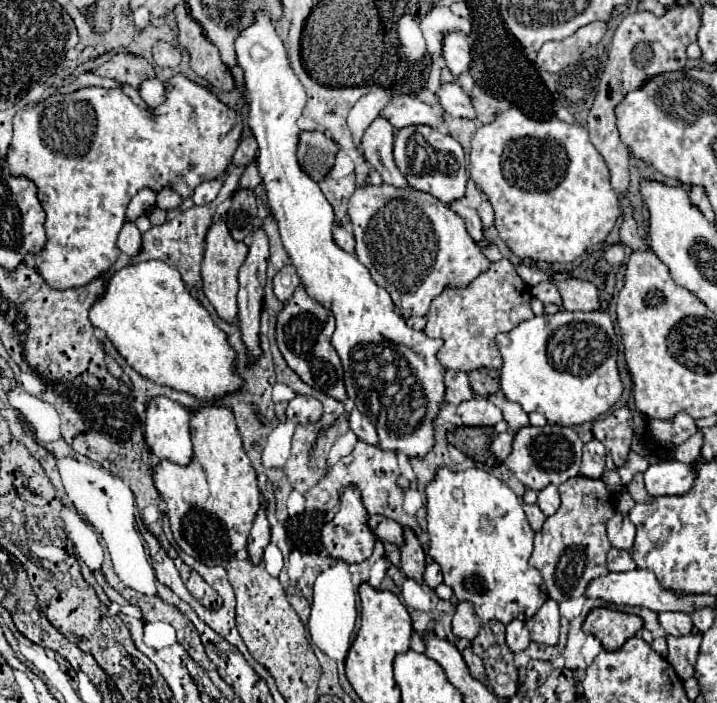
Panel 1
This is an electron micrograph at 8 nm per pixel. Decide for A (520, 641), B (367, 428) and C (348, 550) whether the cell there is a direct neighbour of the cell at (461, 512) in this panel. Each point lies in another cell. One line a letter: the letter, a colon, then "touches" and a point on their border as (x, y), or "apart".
A: touches (513, 619)
B: apart
C: apart

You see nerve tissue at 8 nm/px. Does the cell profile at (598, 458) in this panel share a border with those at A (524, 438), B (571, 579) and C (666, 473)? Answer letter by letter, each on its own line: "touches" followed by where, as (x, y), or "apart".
A: touches (581, 458)
B: touches (590, 476)
C: apart

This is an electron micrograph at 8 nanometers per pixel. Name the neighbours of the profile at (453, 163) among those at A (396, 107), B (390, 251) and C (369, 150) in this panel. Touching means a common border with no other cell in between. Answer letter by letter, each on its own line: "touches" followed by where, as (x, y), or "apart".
A: touches (419, 123)
B: touches (430, 194)
C: touches (397, 166)

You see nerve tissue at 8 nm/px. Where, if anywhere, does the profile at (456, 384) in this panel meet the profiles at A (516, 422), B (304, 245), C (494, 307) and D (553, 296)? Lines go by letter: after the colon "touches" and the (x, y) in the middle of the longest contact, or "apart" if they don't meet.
A: apart
B: touches (445, 386)
C: touches (456, 370)
D: apart

